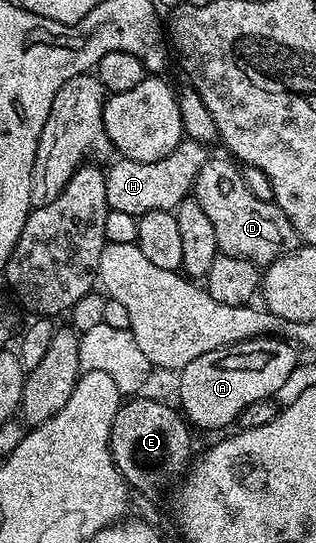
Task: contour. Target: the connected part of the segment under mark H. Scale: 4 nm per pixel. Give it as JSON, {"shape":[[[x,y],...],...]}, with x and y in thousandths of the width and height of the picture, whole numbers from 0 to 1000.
{"shape":[[[582,258],[509,295],[449,298],[367,289],[367,298],[332,313],[332,355],[345,387],[408,390],[430,398],[487,387],[551,389],[608,355],[623,324],[658,295],[655,276],[658,271],[639,262]]]}

